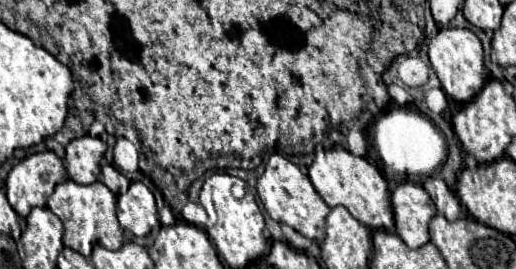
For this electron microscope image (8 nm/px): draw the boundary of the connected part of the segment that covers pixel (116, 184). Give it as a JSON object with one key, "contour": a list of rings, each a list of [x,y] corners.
{"contour":[[[105,164],[103,166],[103,170],[101,170],[101,182],[113,192],[113,194],[125,194],[127,192],[127,188],[129,188],[129,180],[115,168],[115,166],[111,166],[111,164]]]}

